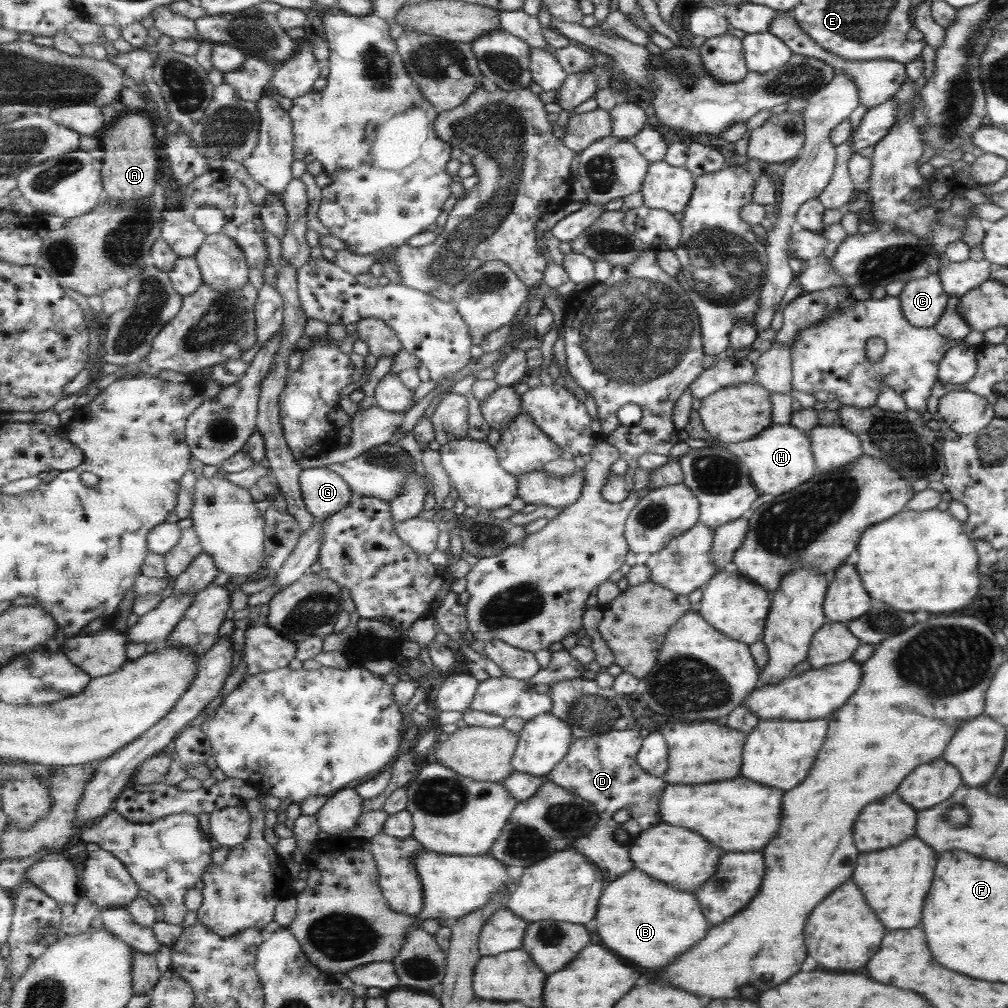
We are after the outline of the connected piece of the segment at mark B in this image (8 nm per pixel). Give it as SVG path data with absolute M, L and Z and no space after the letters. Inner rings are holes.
M641 870L626 872L611 882L599 901L599 936L607 948L621 958L645 968L663 968L705 936L707 922L699 912L695 896L671 888Z

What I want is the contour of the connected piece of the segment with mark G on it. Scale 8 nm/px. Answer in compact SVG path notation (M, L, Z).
M325 466L303 469L300 483L307 508L317 520L341 512L355 496L350 484Z

